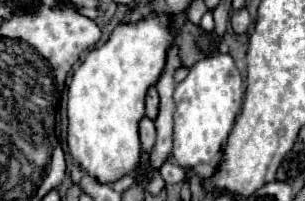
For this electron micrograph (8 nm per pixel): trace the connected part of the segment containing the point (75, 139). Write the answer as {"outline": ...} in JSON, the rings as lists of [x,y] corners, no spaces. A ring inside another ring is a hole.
{"outline":[[[149,16],[135,26],[123,24],[113,30],[103,46],[91,50],[75,70],[68,86],[67,145],[79,168],[95,180],[113,184],[138,167],[139,120],[145,116],[145,94],[161,76],[173,38],[173,30],[159,16]]]}

